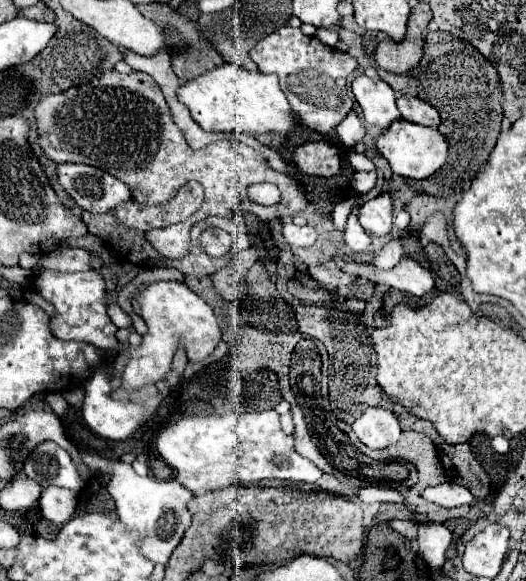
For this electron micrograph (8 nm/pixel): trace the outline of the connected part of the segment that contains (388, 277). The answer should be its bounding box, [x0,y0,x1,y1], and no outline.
[343,259,435,297]

